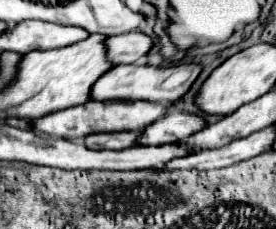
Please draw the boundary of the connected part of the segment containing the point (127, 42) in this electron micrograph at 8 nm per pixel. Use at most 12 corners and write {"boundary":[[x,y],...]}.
{"boundary":[[141,31],[107,39],[113,65],[137,63],[153,47]]}

